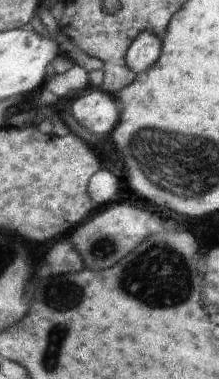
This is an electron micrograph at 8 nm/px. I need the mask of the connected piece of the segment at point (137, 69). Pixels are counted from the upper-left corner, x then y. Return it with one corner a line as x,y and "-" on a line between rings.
142,31
137,39
134,39
134,47
130,47
130,53
126,54
126,65
137,75
148,71
152,65
156,65
160,57
160,41
150,31

